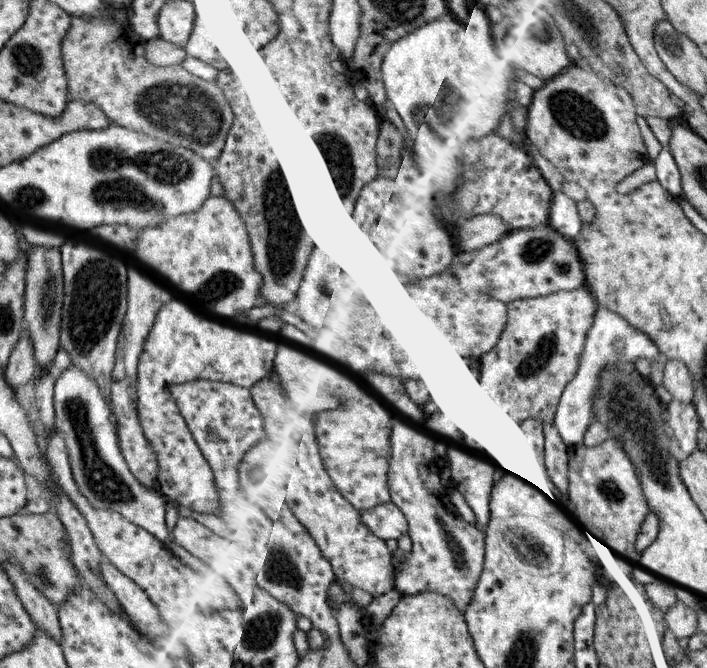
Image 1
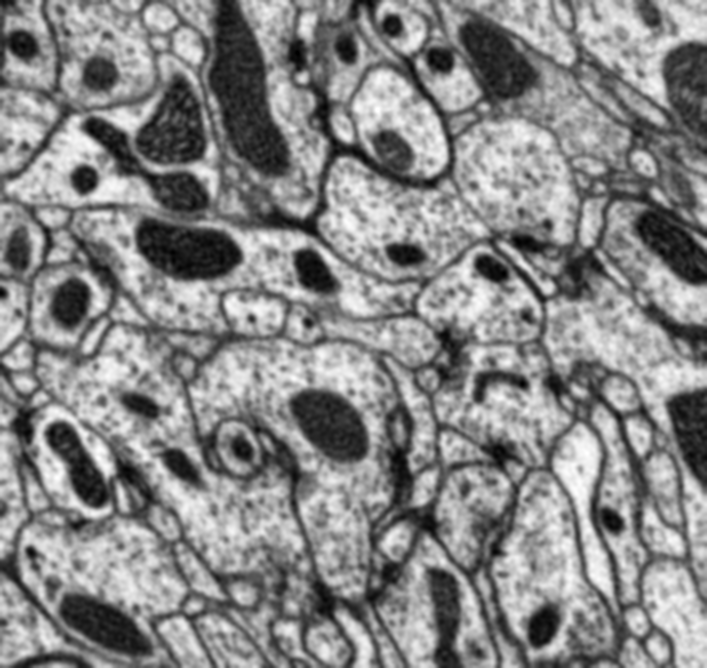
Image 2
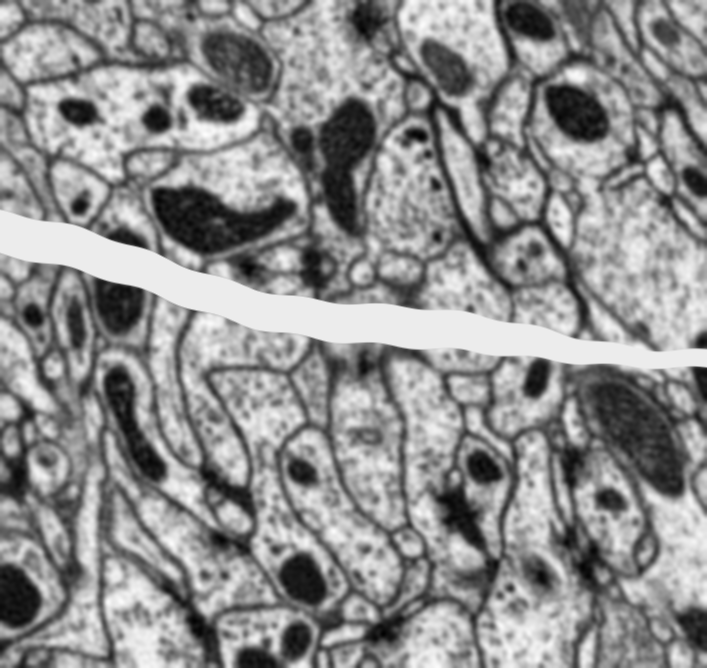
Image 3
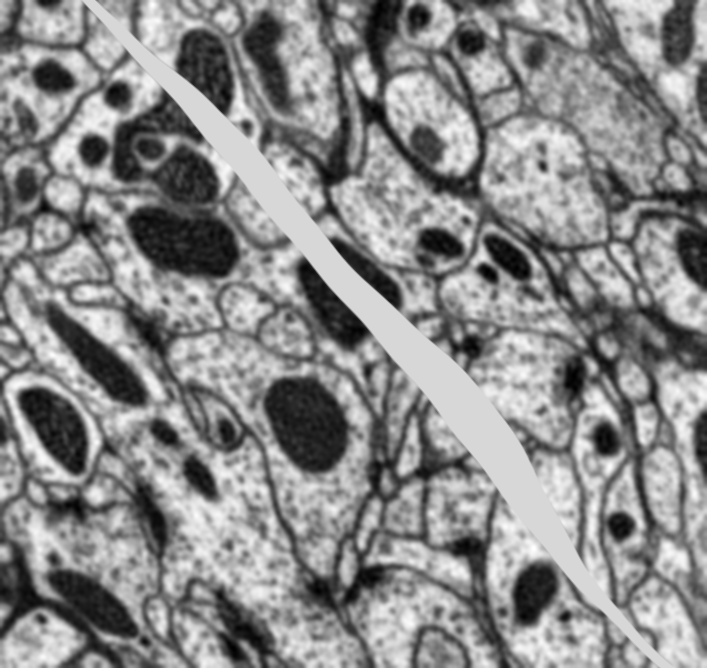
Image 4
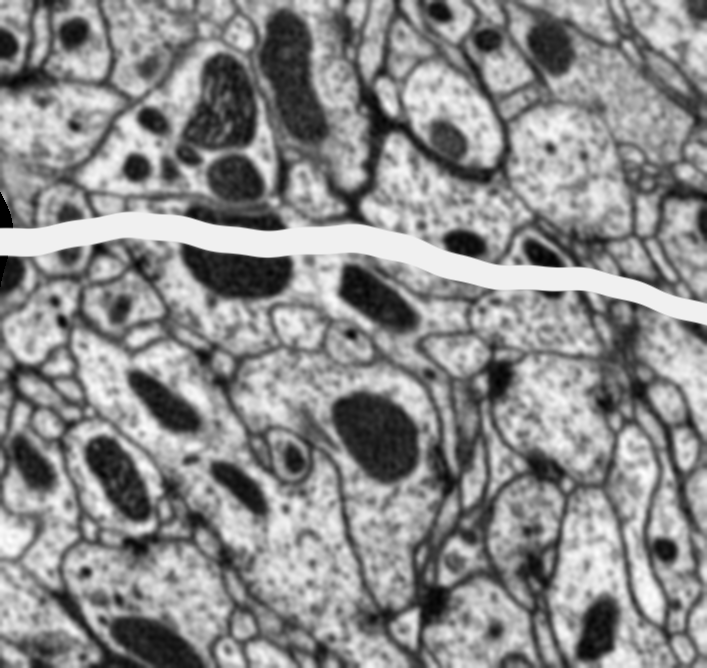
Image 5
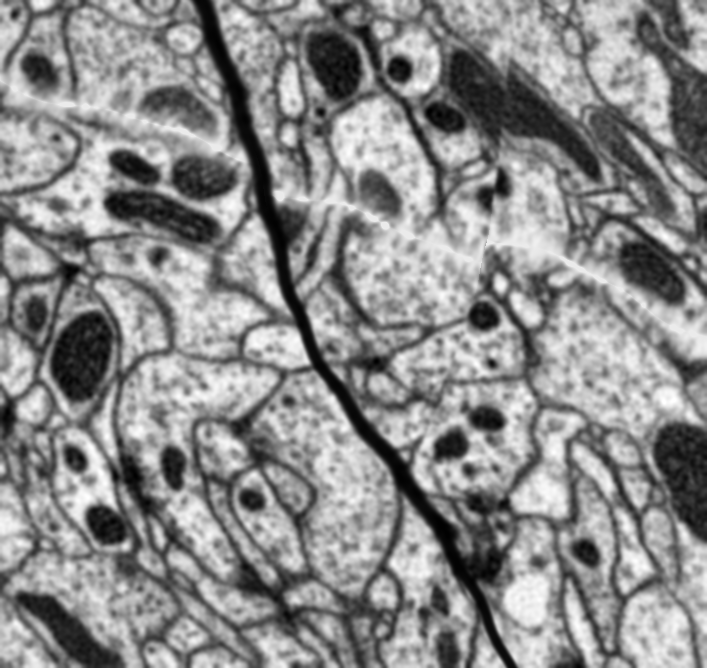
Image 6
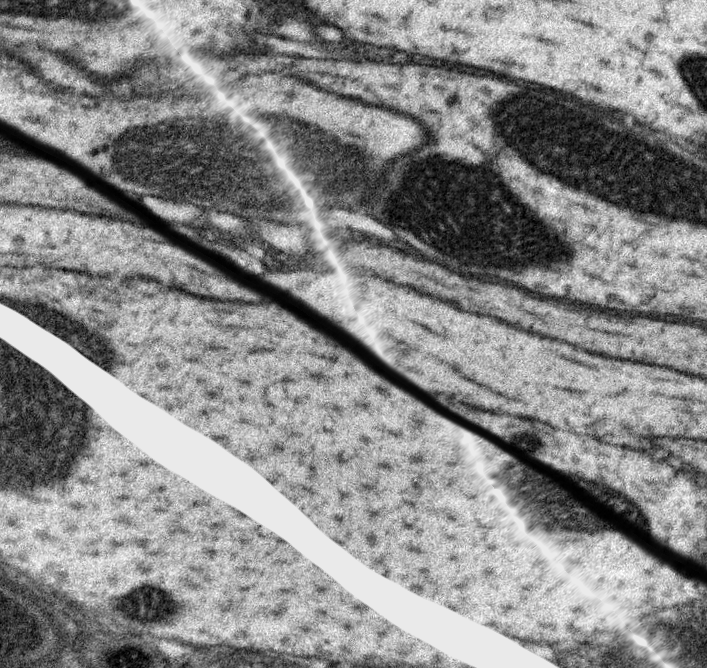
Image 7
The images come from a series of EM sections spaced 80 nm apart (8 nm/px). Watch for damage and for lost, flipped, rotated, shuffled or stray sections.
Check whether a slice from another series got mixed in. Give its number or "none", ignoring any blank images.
7

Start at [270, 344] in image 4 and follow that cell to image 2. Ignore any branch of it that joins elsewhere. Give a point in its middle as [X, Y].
[304, 327]

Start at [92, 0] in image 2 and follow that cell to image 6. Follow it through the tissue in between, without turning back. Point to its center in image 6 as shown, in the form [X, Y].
[114, 2]

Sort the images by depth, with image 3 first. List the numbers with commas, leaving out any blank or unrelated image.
3, 1, 6, 2, 5, 4

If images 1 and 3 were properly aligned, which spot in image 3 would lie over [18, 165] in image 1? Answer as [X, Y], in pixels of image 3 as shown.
[77, 84]

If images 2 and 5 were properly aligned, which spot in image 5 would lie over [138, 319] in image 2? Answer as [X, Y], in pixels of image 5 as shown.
[185, 331]

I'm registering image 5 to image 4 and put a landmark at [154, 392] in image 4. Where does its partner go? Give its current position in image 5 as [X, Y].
[215, 426]

